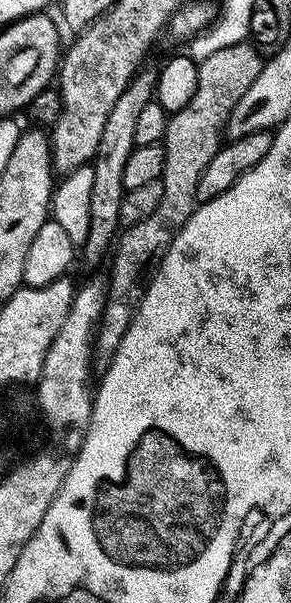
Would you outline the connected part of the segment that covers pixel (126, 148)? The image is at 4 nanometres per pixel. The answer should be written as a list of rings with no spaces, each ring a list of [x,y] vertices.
[[[149,65],[142,66],[127,85],[127,89],[119,93],[119,101],[115,101],[115,109],[111,109],[107,124],[103,127],[99,149],[91,165],[95,178],[91,189],[90,228],[87,231],[87,241],[81,247],[84,257],[91,265],[95,264],[106,250],[106,253],[110,250],[120,228],[119,208],[125,192],[122,185],[123,168],[135,148],[134,139],[139,112],[148,103],[154,102],[156,94],[157,71],[149,68]]]

